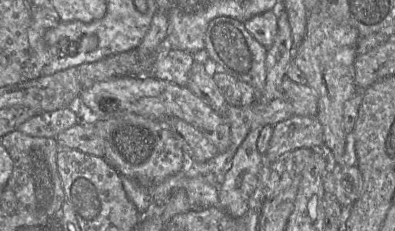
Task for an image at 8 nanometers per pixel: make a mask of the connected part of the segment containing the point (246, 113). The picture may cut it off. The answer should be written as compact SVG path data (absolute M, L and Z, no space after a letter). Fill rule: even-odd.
M275 98L267 105L256 101L243 107L233 107L228 104L225 120L230 127L231 144L228 149L230 155L235 154L252 129L262 128L265 125L273 127L293 115L292 105L281 98Z

